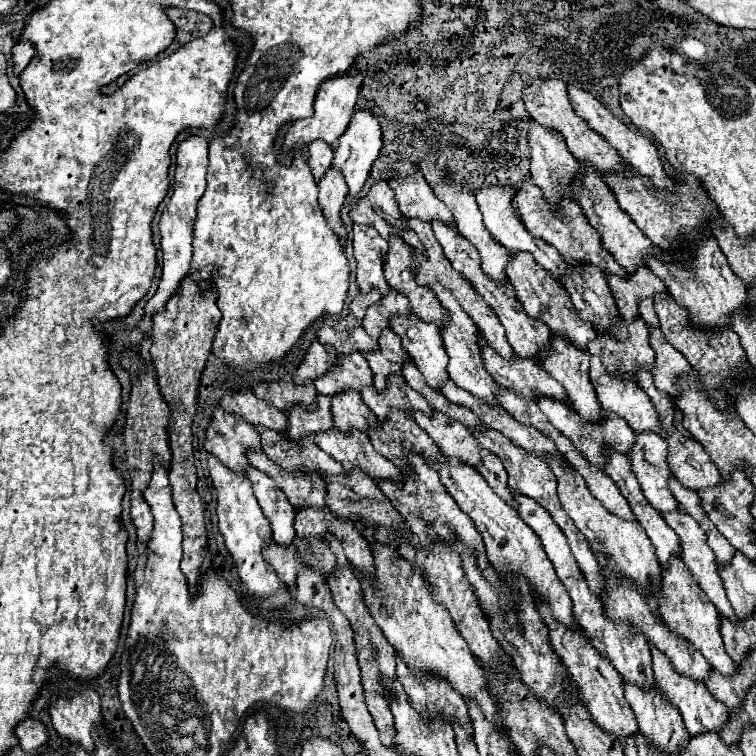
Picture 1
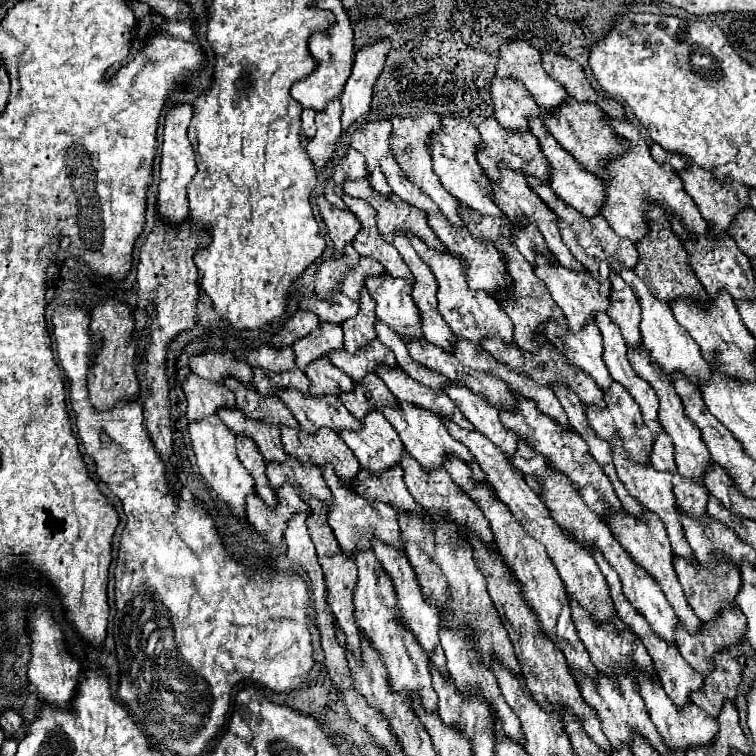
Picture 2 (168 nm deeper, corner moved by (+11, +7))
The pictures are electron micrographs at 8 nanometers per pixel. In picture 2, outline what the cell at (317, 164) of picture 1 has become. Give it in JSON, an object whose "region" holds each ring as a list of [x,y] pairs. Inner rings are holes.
{"region":[[[302,109],[302,131],[306,137],[314,137],[316,135],[316,125],[314,125],[314,109]]]}

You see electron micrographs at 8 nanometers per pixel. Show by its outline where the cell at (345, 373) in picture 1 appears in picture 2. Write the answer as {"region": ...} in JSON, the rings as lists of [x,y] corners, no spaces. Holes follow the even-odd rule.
{"region":[[[320,321],[318,329],[308,333],[308,337],[296,341],[292,349],[296,355],[296,365],[300,369],[306,369],[306,365],[312,363],[314,359],[328,355],[330,351],[342,349],[342,327],[336,323]]]}

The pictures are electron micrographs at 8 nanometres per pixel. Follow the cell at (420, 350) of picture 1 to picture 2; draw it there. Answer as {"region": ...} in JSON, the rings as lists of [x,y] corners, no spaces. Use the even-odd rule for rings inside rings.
{"region":[[[388,273],[384,277],[368,277],[366,287],[376,301],[376,317],[392,327],[400,337],[422,337],[420,313],[412,301],[412,285]]]}

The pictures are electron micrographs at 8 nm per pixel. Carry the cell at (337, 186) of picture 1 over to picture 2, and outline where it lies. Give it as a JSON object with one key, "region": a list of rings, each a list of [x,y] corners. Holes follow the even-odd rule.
{"region":[[[332,101],[328,103],[328,107],[324,111],[318,111],[316,113],[316,135],[314,139],[308,143],[306,151],[316,167],[316,171],[322,171],[334,151],[334,145],[342,133],[342,127],[340,127],[340,113],[342,113],[342,105],[340,101]]]}

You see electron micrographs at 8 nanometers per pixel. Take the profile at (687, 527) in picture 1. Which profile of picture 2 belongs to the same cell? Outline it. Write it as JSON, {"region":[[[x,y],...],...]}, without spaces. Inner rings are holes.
{"region":[[[616,441],[616,445],[610,445],[610,449],[612,449],[612,459],[614,459],[620,481],[626,485],[626,489],[630,491],[630,495],[634,499],[638,499],[646,509],[654,511],[660,517],[660,521],[664,523],[666,533],[670,537],[674,553],[680,557],[692,557],[694,553],[684,537],[680,519],[676,515],[676,501],[674,501],[674,493],[672,493],[672,473],[656,471],[656,469],[652,469],[652,465],[632,465],[632,461],[628,461],[628,457],[624,457],[624,445],[620,445],[620,441]]]}

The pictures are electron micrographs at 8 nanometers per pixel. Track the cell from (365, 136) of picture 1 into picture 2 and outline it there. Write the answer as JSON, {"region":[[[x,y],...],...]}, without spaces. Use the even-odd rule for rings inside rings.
{"region":[[[386,37],[380,41],[368,43],[356,51],[352,73],[340,95],[344,131],[350,125],[354,125],[354,121],[360,121],[366,117],[366,113],[370,109],[372,85],[378,79],[378,75],[382,73],[388,51],[390,51],[390,41]]]}

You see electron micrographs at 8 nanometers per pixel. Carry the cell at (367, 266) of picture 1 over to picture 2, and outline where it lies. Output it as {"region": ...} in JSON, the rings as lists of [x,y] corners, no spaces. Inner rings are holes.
{"region":[[[318,195],[316,201],[318,201],[320,215],[324,219],[324,225],[326,225],[326,233],[334,243],[334,255],[342,257],[344,245],[352,243],[354,235],[360,231],[360,221],[356,221],[356,217],[350,211],[330,205],[324,199],[324,195]]]}

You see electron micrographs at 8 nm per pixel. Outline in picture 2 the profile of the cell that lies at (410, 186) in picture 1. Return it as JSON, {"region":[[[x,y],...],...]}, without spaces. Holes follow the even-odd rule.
{"region":[[[386,119],[380,121],[368,121],[368,123],[360,123],[354,133],[352,133],[352,147],[358,149],[364,157],[366,157],[366,169],[370,173],[370,183],[372,187],[380,193],[380,195],[390,195],[392,189],[386,183],[386,177],[380,169],[380,155],[388,155],[390,153],[390,131],[392,125]]]}

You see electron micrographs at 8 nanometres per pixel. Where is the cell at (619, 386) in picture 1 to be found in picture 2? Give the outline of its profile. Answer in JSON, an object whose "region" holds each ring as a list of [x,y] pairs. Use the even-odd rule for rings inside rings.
{"region":[[[546,321],[546,337],[568,357],[572,365],[586,371],[600,389],[612,385],[612,377],[602,361],[602,337],[596,321],[588,321],[580,333],[572,333],[568,327],[558,327],[554,321]]]}

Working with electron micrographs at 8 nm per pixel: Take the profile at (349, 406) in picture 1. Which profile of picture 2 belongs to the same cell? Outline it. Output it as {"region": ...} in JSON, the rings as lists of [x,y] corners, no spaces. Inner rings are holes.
{"region":[[[328,357],[312,361],[312,365],[306,369],[306,375],[310,379],[308,393],[312,395],[330,393],[338,397],[342,391],[352,391],[352,379],[342,369],[336,369]]]}

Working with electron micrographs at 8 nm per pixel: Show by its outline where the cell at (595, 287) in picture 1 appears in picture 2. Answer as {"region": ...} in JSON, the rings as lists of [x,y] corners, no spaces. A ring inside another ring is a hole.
{"region":[[[500,163],[498,169],[500,169],[500,181],[490,182],[490,186],[492,188],[492,197],[494,201],[500,205],[502,213],[508,215],[508,213],[516,211],[516,215],[520,215],[520,217],[526,217],[526,215],[528,215],[530,223],[534,223],[534,225],[540,229],[540,233],[544,235],[550,253],[560,261],[560,265],[564,265],[564,267],[568,267],[568,269],[572,269],[572,271],[582,273],[584,267],[572,257],[570,249],[568,249],[566,243],[562,241],[562,235],[560,235],[560,231],[558,231],[558,219],[556,219],[556,215],[554,215],[552,211],[548,211],[548,207],[544,207],[544,203],[540,201],[540,197],[530,189],[526,177],[524,177],[522,173],[518,173],[518,171],[508,169],[504,163]]]}

